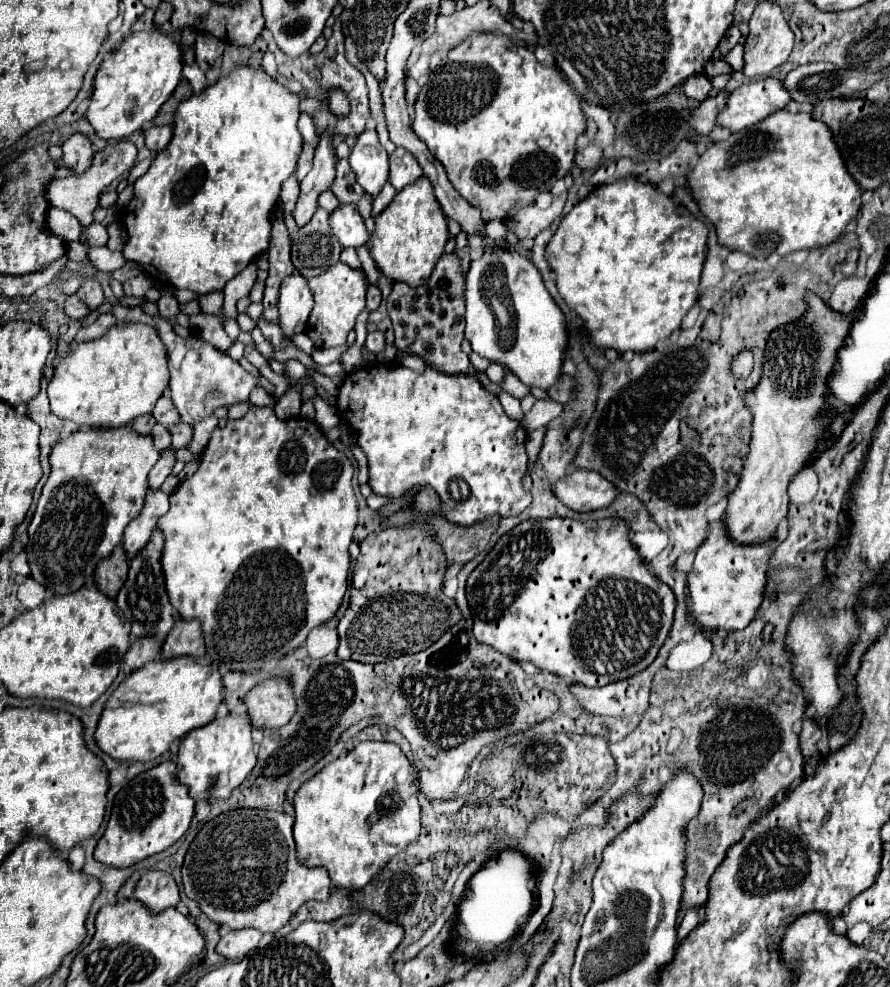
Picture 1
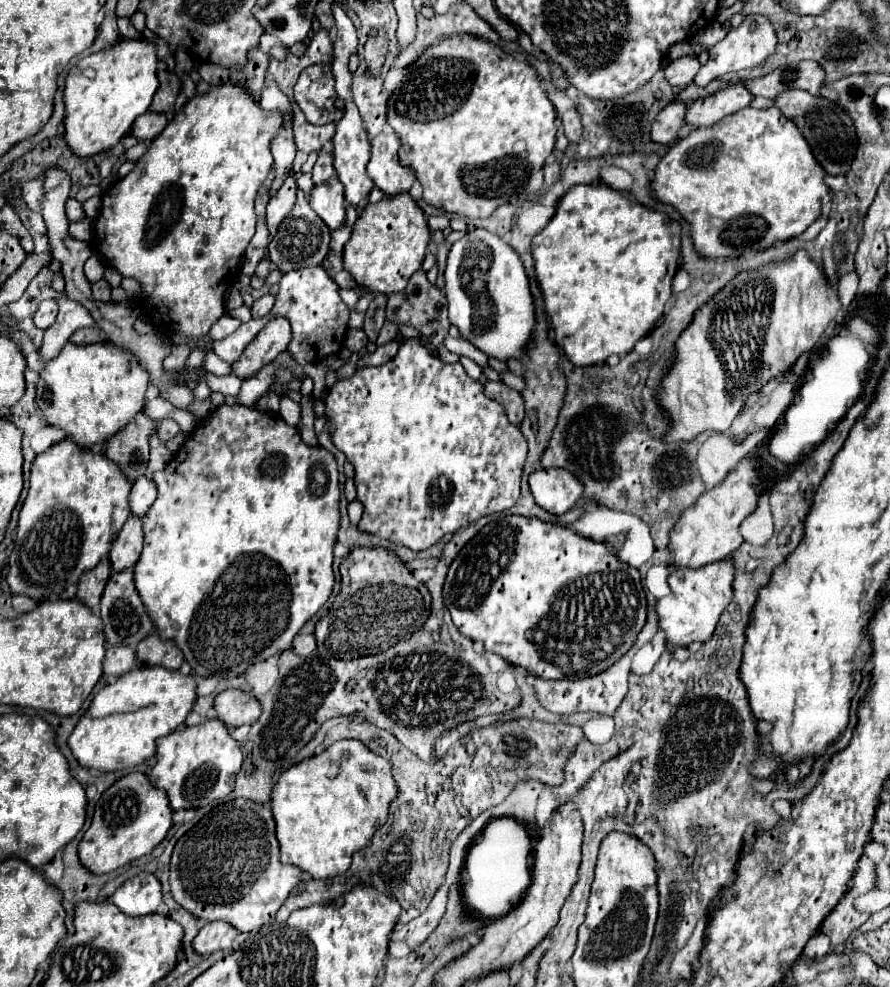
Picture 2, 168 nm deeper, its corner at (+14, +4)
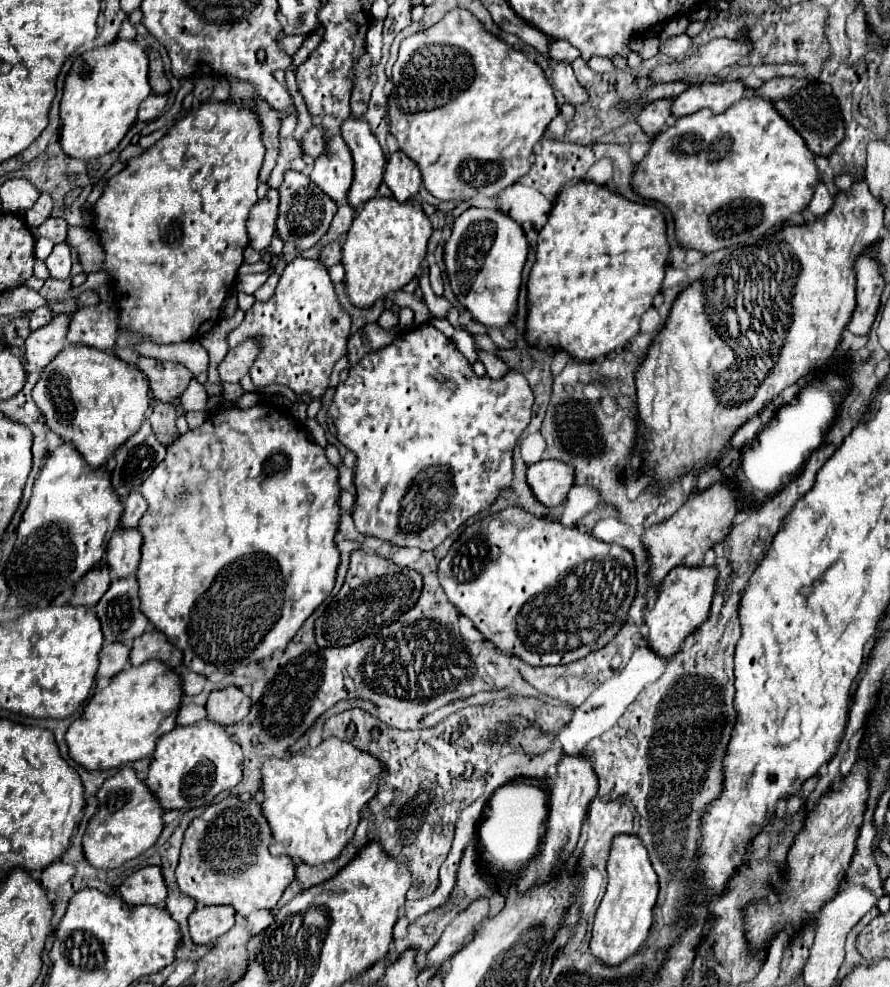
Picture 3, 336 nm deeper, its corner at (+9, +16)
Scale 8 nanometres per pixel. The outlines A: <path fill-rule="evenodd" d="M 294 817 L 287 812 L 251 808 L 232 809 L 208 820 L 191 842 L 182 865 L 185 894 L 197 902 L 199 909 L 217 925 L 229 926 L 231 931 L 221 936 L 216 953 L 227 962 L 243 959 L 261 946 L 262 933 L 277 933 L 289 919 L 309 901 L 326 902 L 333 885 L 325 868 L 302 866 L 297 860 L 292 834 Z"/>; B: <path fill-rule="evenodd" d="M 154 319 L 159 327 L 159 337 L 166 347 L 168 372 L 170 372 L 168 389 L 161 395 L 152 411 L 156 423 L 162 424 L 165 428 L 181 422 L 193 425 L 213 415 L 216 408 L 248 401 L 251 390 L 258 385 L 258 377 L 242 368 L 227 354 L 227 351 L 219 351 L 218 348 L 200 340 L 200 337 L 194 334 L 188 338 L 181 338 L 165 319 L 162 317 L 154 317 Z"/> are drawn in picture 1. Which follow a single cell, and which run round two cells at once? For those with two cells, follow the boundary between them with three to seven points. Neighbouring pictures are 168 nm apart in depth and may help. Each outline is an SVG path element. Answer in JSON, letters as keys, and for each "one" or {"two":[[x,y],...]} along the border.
{"A":{"two":[[231,930],[255,927],[262,932]]},"B":{"two":[[167,389],[169,397],[182,421]]}}

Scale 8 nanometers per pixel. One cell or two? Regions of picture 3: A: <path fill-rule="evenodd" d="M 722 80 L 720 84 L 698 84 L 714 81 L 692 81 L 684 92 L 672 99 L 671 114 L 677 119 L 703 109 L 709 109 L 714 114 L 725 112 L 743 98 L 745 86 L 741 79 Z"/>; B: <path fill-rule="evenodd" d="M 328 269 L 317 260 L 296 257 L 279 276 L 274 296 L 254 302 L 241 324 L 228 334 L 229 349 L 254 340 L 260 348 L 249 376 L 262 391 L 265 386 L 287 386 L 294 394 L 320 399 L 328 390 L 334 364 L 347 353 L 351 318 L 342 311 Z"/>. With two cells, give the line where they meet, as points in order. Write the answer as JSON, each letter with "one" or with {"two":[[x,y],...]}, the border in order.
{"A":"one","B":"one"}

